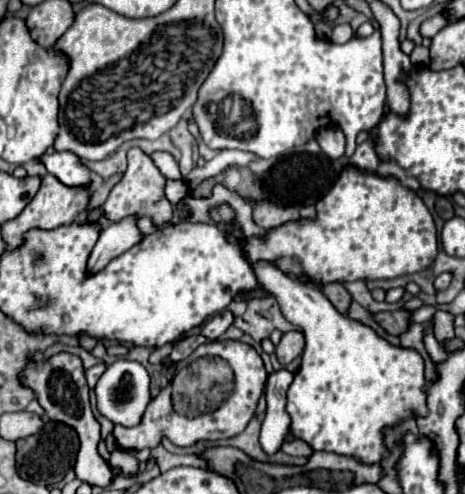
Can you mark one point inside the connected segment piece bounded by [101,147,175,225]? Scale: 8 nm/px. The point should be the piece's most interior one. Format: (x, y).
(140, 192)

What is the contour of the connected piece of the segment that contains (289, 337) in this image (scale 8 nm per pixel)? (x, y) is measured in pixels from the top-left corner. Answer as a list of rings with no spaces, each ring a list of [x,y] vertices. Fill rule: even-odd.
[[[289,331],[289,333],[283,333],[281,337],[281,343],[277,345],[275,353],[277,353],[277,359],[281,365],[287,365],[291,363],[295,357],[299,357],[305,349],[305,337],[301,331]]]

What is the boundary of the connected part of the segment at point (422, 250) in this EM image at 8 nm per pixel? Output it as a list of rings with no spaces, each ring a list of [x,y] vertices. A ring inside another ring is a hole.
[[[347,165],[337,183],[315,203],[315,209],[315,219],[289,221],[285,227],[269,231],[269,235],[249,237],[249,255],[253,255],[253,259],[273,259],[273,263],[277,263],[285,275],[293,275],[293,279],[297,279],[297,271],[305,271],[305,275],[313,275],[317,283],[395,279],[429,269],[437,257],[439,243],[433,215],[425,207],[423,199],[409,187],[403,187],[395,177],[381,177],[377,173],[369,175]]]

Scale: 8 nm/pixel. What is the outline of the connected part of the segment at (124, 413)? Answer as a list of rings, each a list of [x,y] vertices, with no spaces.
[[[117,359],[107,367],[107,371],[99,377],[95,391],[97,397],[97,411],[99,415],[107,417],[113,425],[123,425],[123,427],[135,427],[141,423],[141,415],[145,413],[145,407],[151,403],[151,391],[149,391],[149,373],[147,369],[129,359]]]

